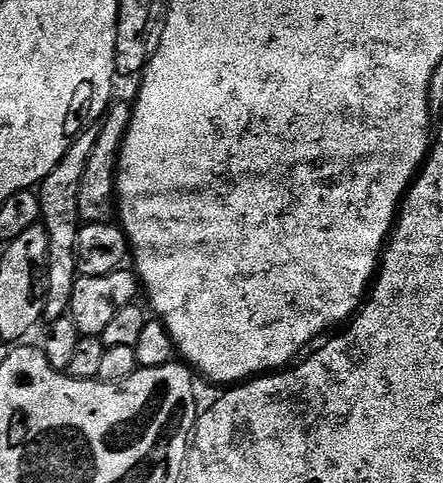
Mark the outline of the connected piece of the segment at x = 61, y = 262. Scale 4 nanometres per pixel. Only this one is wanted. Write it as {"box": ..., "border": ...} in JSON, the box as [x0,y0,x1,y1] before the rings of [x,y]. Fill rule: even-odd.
{"box":[38,126,98,321],"border":[[[91,126],[80,131],[72,140],[65,158],[53,166],[53,170],[38,185],[39,201],[41,202],[42,225],[47,229],[47,299],[45,316],[48,321],[61,320],[68,315],[71,307],[71,295],[77,279],[75,266],[75,247],[77,234],[81,227],[77,198],[81,194],[81,178],[85,178],[85,166],[89,166],[89,158],[93,154],[93,146],[97,146],[98,127]]]}

